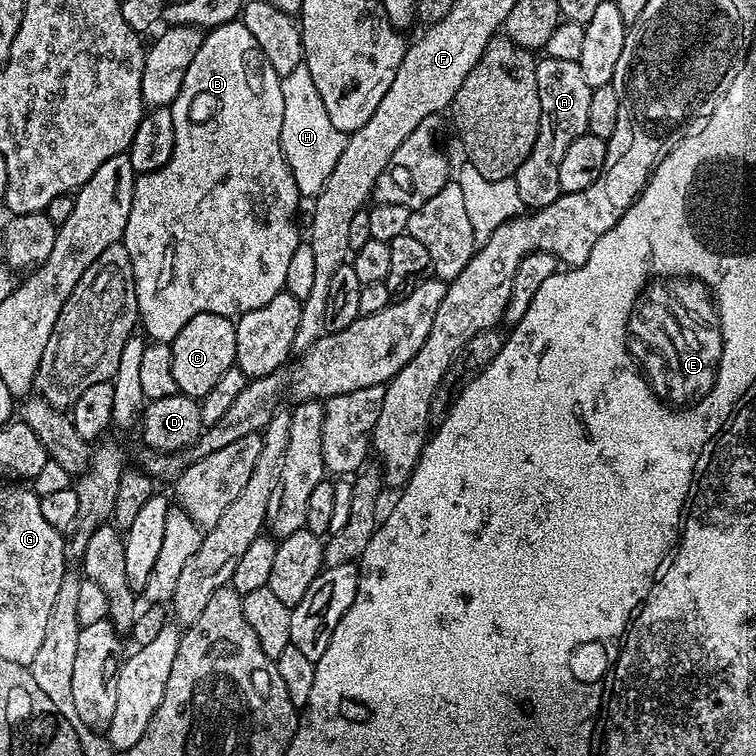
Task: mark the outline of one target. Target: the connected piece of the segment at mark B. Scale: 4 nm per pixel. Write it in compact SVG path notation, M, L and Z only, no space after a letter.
M243 22L223 24L211 29L205 35L198 54L194 54L194 62L186 70L186 78L182 82L182 90L178 90L176 100L170 106L174 118L174 154L166 166L162 166L153 172L145 172L137 175L132 205L130 206L130 218L126 222L123 245L126 254L130 254L130 266L134 266L134 278L136 279L136 297L138 298L139 327L143 335L152 342L171 342L194 318L194 314L222 314L229 318L239 318L250 310L258 310L258 306L266 306L274 294L284 291L286 282L286 269L290 266L290 254L294 254L297 244L301 243L302 236L296 233L292 225L292 219L296 216L296 203L302 200L300 192L296 189L294 178L288 169L286 158L282 154L282 86L281 77L266 62L266 54L254 42L254 34L246 30Z

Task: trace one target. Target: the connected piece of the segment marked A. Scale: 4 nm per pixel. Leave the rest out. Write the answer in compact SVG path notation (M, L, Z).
M548 56L536 65L538 94L540 95L540 125L538 138L534 138L534 150L518 166L514 177L518 186L518 198L522 198L525 209L535 210L550 206L562 195L558 186L558 170L567 148L574 138L582 138L588 131L586 118L590 111L590 94L592 87L582 75L579 63L574 60L563 60Z

